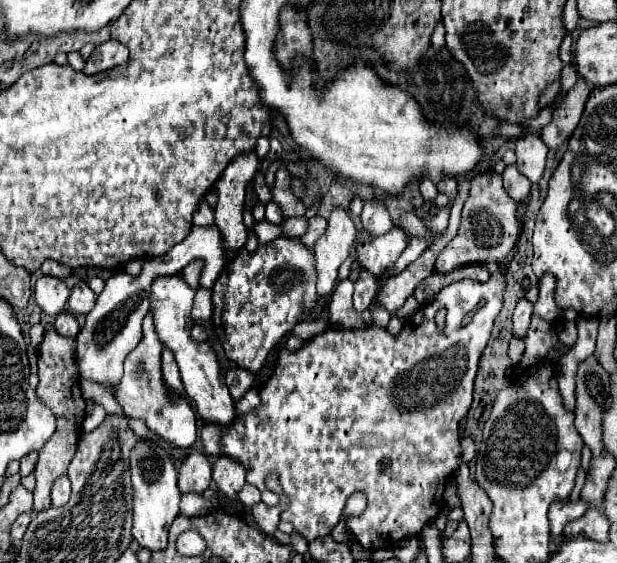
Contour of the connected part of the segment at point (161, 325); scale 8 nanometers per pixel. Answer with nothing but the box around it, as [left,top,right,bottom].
[151,274,235,428]

